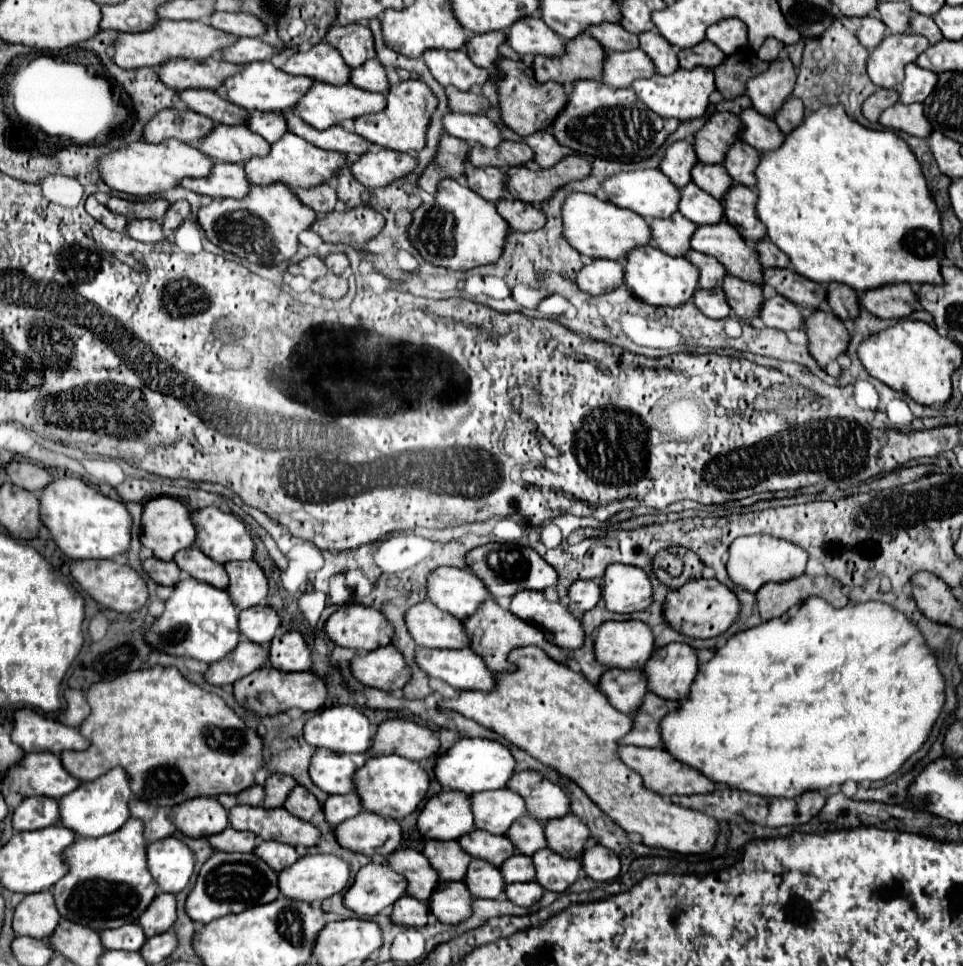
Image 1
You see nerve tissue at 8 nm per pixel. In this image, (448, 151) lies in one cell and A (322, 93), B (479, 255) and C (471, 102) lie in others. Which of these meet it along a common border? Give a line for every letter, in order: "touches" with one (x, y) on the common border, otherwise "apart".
A: apart
B: touches (445, 178)
C: apart

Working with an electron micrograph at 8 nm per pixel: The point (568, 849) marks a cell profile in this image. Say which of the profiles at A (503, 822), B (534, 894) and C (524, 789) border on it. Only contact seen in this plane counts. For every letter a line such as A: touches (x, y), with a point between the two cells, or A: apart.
A: apart
B: apart
C: touches (558, 818)

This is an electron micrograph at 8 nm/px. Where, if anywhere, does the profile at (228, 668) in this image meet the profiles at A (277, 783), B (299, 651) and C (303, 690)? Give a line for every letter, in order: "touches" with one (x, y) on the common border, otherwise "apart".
A: apart
B: touches (268, 655)
C: touches (250, 674)

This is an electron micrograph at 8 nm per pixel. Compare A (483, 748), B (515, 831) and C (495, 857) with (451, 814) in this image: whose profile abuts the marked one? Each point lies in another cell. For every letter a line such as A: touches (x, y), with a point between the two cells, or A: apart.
A: touches (458, 790)
B: apart
C: touches (466, 834)

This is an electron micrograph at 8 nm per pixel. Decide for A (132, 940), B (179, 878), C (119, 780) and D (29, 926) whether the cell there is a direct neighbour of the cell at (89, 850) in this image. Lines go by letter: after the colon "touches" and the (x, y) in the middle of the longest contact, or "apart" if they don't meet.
A: touches (118, 926)
B: touches (150, 870)
C: touches (106, 834)
D: touches (56, 904)

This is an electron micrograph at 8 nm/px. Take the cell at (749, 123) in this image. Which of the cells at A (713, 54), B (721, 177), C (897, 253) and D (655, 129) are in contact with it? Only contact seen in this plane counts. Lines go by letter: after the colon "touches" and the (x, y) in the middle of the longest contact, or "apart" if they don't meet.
A: apart
B: apart
C: touches (774, 148)
D: apart

